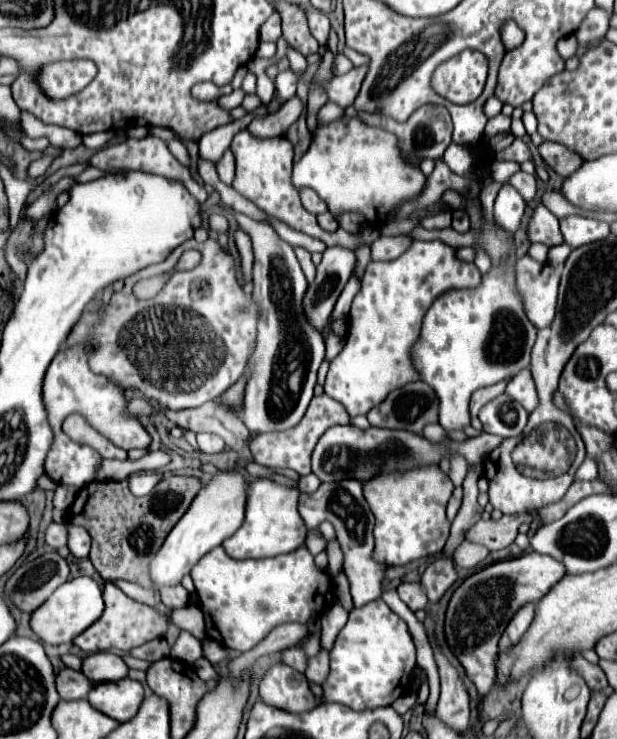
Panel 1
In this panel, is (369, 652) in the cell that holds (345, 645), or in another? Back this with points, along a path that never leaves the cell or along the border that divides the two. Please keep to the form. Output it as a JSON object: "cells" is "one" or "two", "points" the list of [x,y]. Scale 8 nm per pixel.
{"cells":"one","points":[[357,646]]}

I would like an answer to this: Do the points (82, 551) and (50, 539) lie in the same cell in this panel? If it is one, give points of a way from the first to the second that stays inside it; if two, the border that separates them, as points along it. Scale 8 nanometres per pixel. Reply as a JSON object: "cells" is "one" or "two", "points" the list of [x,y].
{"cells":"two","points":[[66,522],[66,530],[68,535],[67,546]]}

